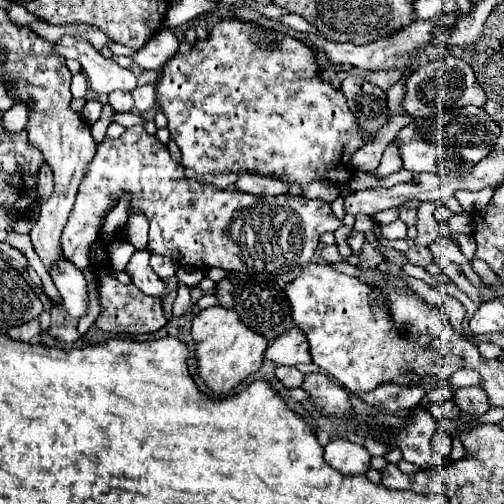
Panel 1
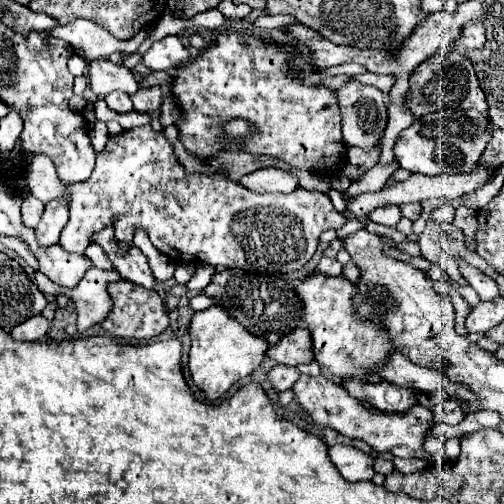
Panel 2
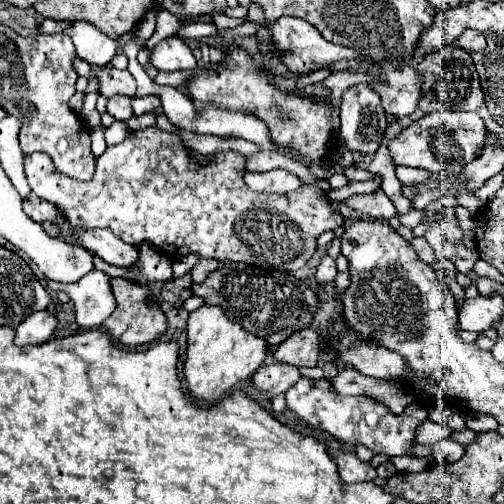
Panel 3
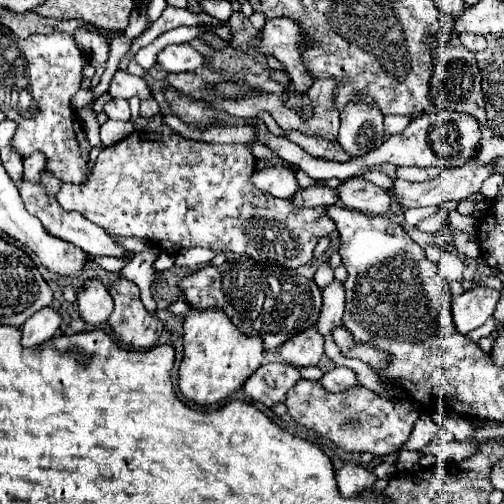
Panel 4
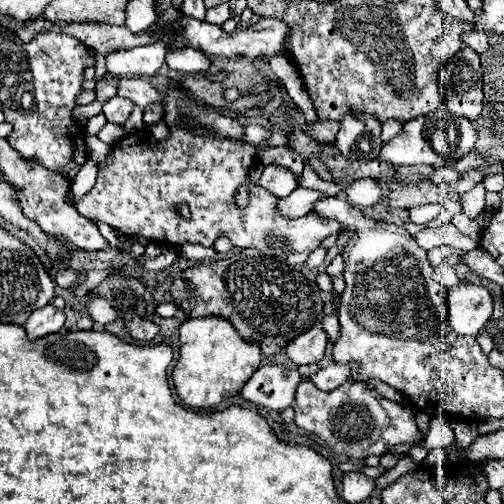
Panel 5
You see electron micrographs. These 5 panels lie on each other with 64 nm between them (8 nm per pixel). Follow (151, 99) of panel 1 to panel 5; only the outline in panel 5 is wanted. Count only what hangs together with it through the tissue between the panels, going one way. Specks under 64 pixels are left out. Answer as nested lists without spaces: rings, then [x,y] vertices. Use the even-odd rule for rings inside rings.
[[[152,106],[152,108],[146,108],[143,111],[143,121],[146,122],[146,126],[154,126],[162,120],[164,116],[164,108],[162,106]]]

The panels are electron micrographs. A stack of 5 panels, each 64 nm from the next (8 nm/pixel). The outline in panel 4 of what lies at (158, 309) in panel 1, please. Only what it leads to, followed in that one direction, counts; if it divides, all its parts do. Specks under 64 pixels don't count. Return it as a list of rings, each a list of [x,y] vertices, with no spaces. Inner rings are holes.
[[[116,280],[110,294],[114,300],[114,312],[108,322],[120,340],[136,348],[154,346],[164,326],[158,318],[146,312],[138,286],[128,280]]]

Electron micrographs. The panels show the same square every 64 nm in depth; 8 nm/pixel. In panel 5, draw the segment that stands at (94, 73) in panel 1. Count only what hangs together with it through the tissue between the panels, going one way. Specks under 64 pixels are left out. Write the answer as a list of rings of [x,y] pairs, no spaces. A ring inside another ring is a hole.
[[[120,78],[120,86],[118,86],[118,94],[130,98],[136,106],[140,106],[142,110],[150,104],[160,104],[160,92],[146,80],[142,78]]]

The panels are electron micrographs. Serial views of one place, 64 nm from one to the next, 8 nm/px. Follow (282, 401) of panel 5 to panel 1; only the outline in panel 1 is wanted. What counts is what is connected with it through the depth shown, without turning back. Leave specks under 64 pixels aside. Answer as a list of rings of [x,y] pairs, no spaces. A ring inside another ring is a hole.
[[[278,366],[274,374],[282,382],[284,388],[298,388],[300,386],[300,380],[304,380],[304,374],[298,372],[292,366]]]

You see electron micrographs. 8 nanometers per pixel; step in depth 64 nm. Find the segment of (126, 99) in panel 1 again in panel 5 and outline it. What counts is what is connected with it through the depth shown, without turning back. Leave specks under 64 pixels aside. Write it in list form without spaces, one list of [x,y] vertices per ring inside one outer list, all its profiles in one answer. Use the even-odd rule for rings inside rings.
[[[114,96],[104,104],[104,116],[108,122],[122,126],[132,114],[132,108],[134,108],[132,100],[126,100],[124,96]]]

